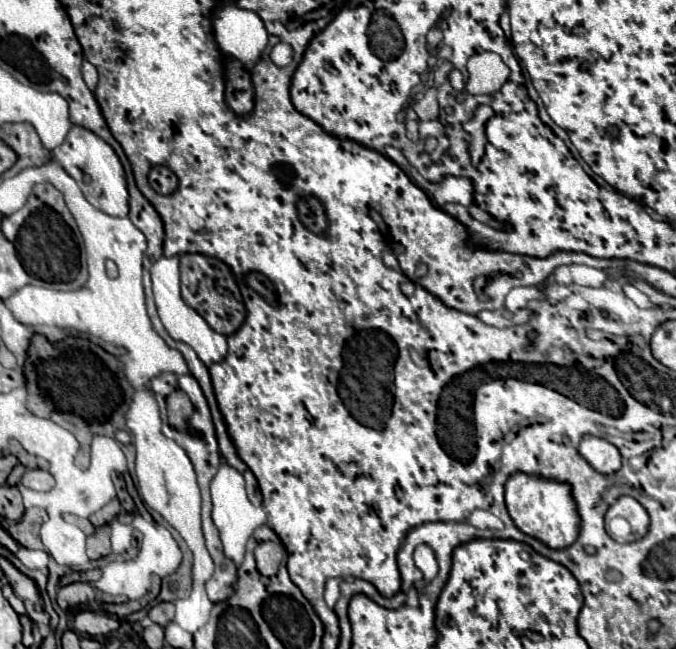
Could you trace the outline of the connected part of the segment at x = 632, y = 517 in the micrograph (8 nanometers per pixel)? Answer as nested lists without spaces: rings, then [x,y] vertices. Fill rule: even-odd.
[[[621,496],[605,514],[605,529],[618,542],[641,540],[647,534],[647,528],[649,514],[631,496]]]

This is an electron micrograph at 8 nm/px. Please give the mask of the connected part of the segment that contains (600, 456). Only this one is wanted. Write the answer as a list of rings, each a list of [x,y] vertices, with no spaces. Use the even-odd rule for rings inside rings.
[[[585,436],[579,444],[579,454],[601,474],[613,474],[621,468],[619,450],[597,436]]]

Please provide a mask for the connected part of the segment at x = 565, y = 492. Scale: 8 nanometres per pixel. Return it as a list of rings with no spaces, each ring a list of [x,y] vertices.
[[[519,472],[507,480],[505,500],[507,500],[509,516],[513,518],[515,526],[521,532],[541,540],[549,548],[561,550],[561,548],[571,546],[577,540],[579,514],[577,514],[569,484],[559,484],[553,480],[543,480],[543,478]]]

